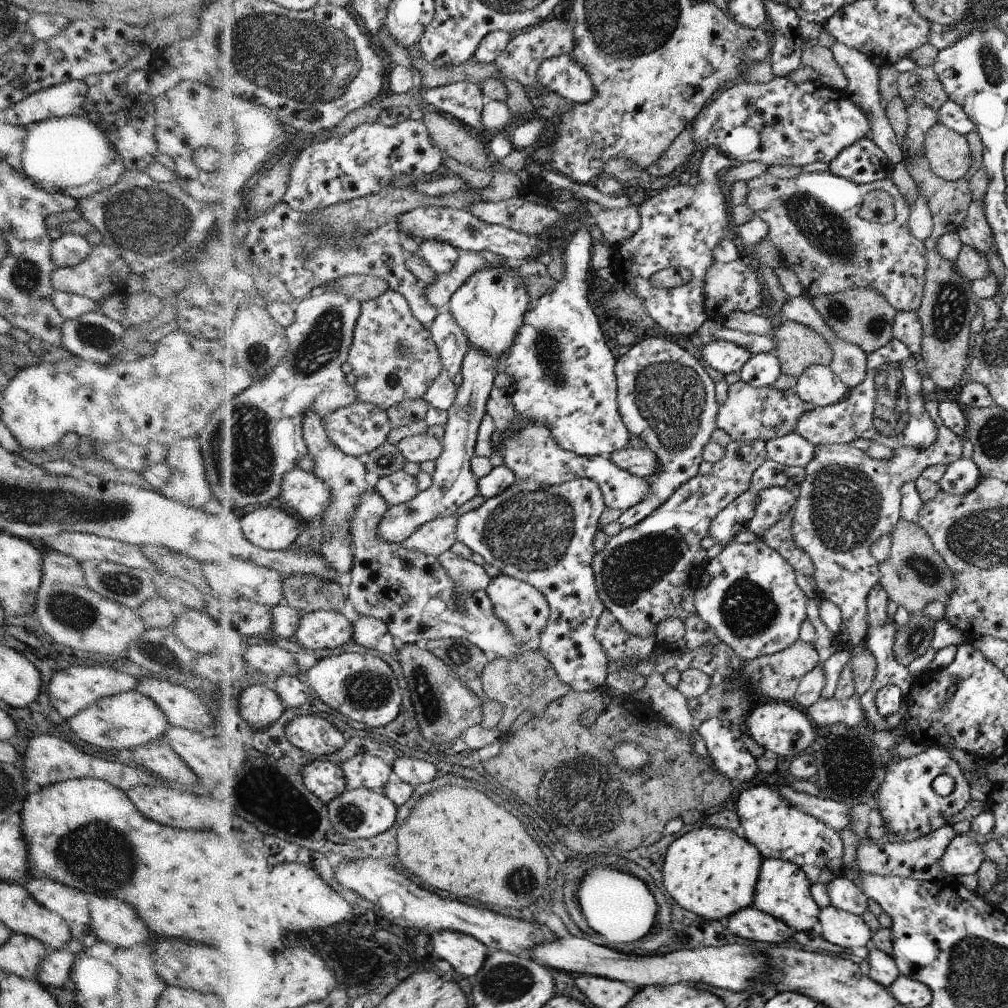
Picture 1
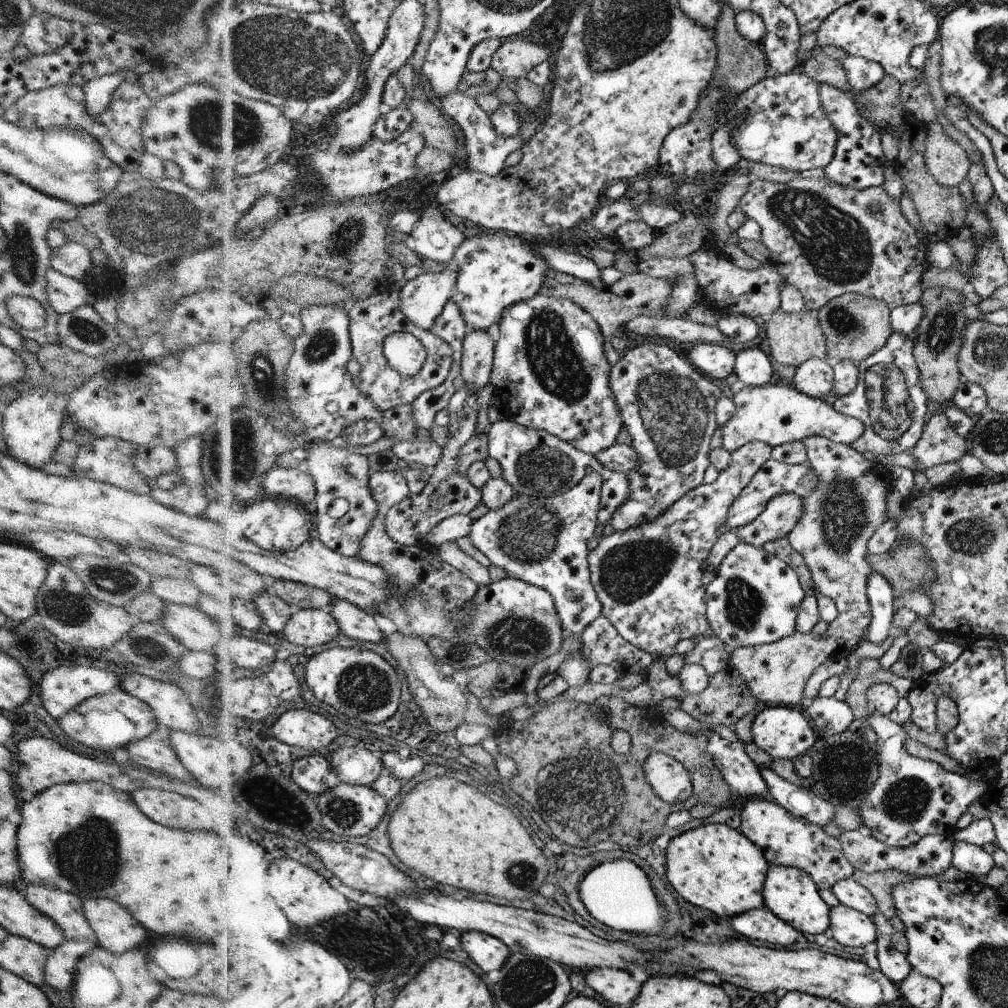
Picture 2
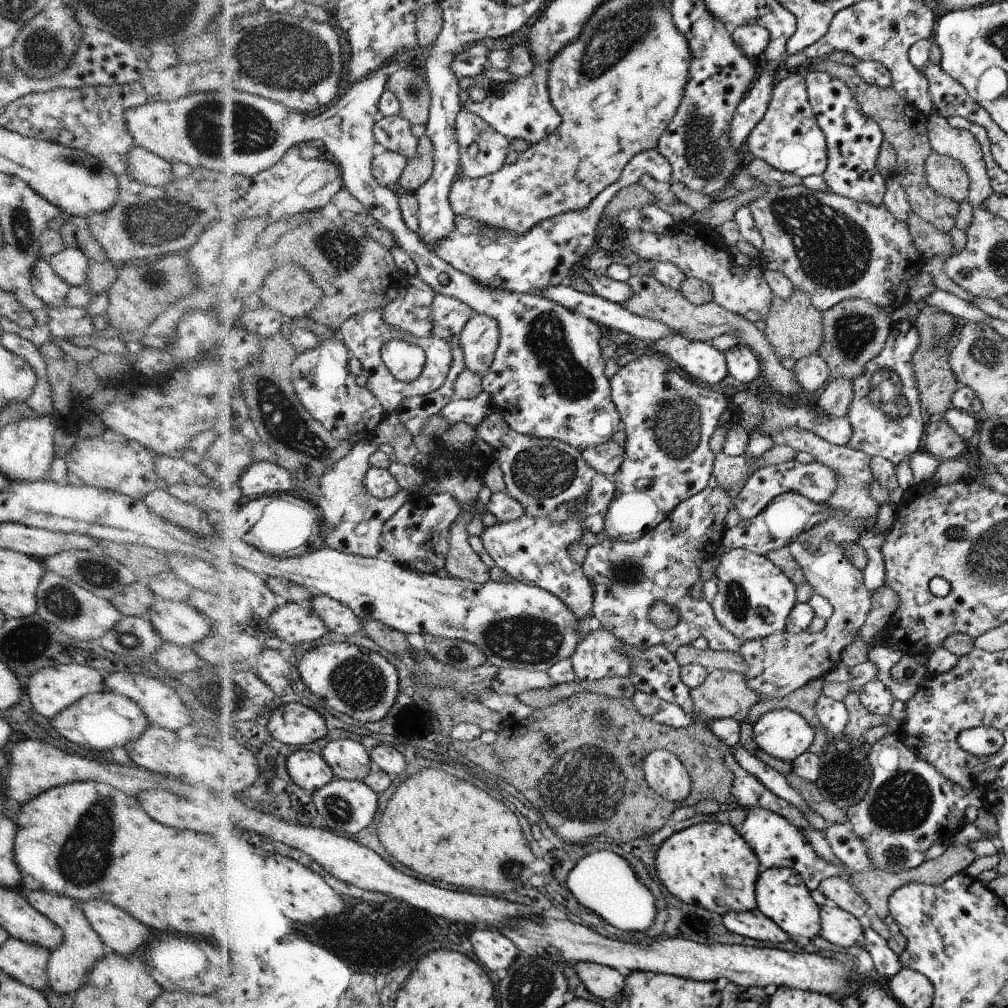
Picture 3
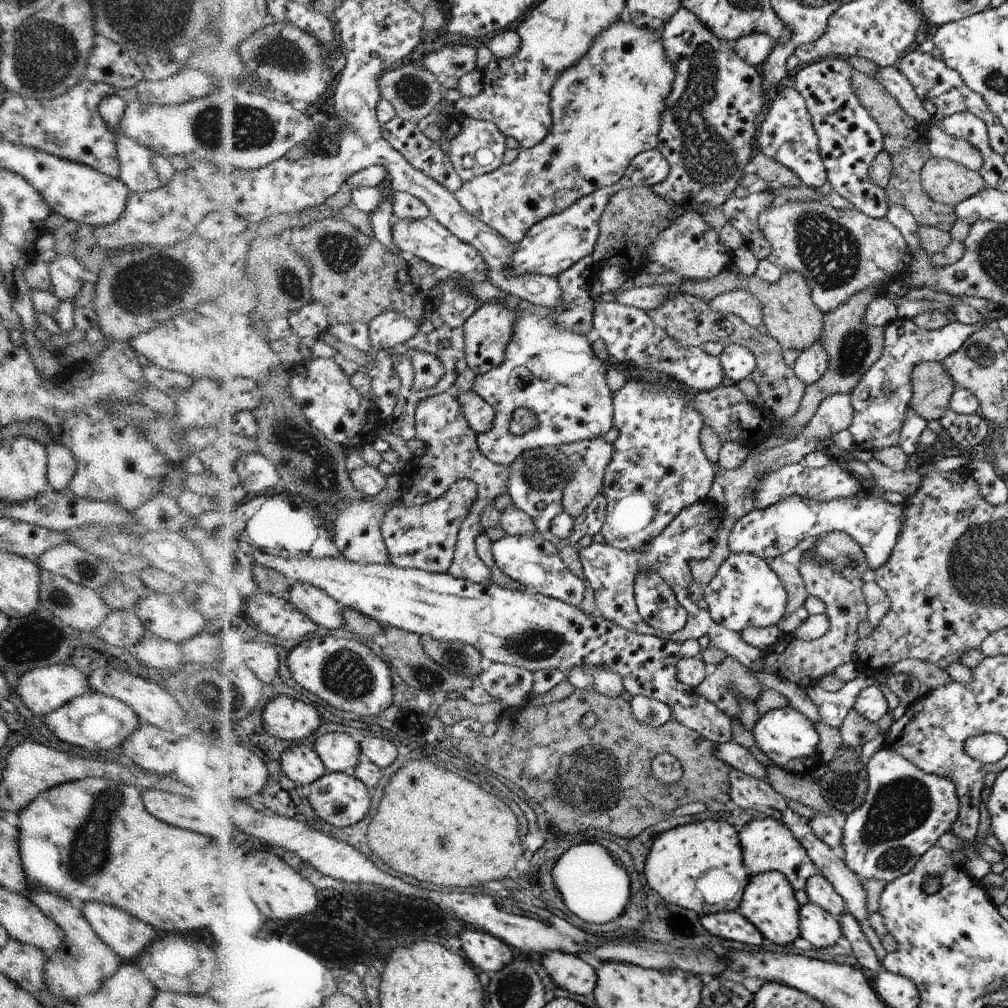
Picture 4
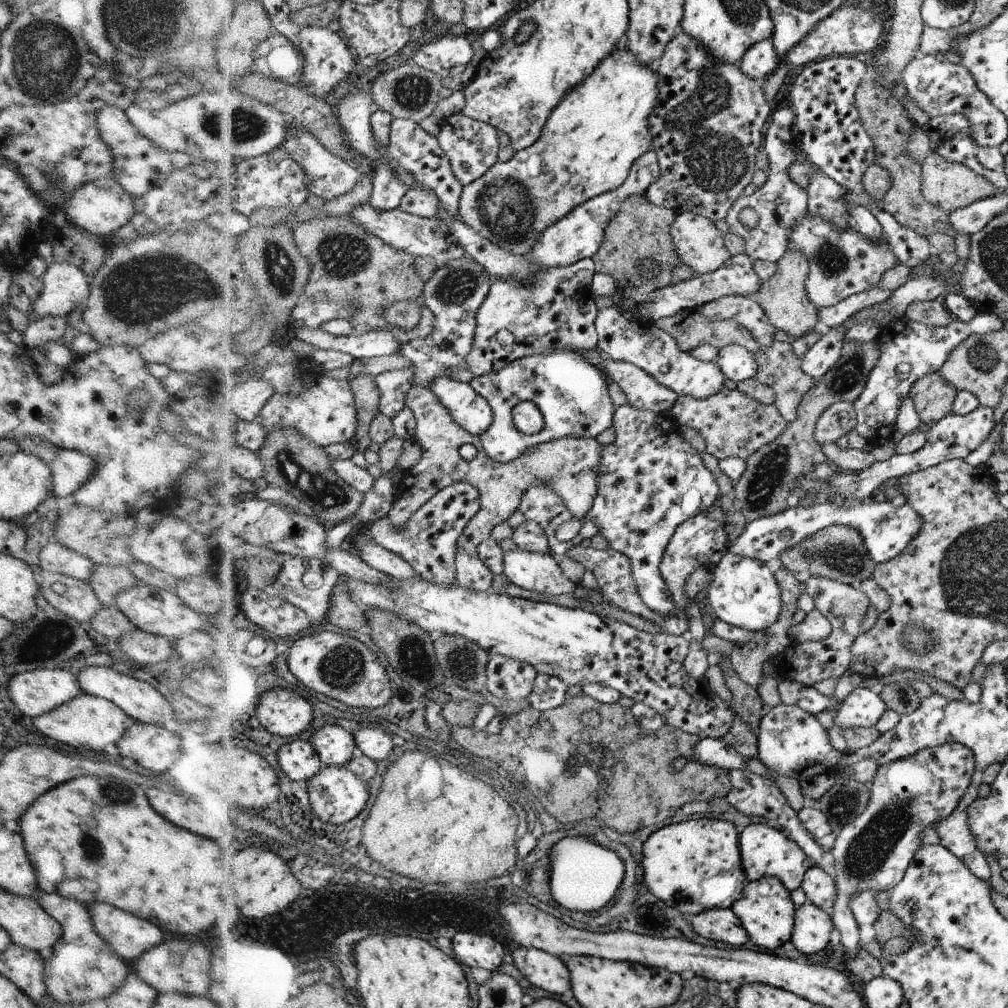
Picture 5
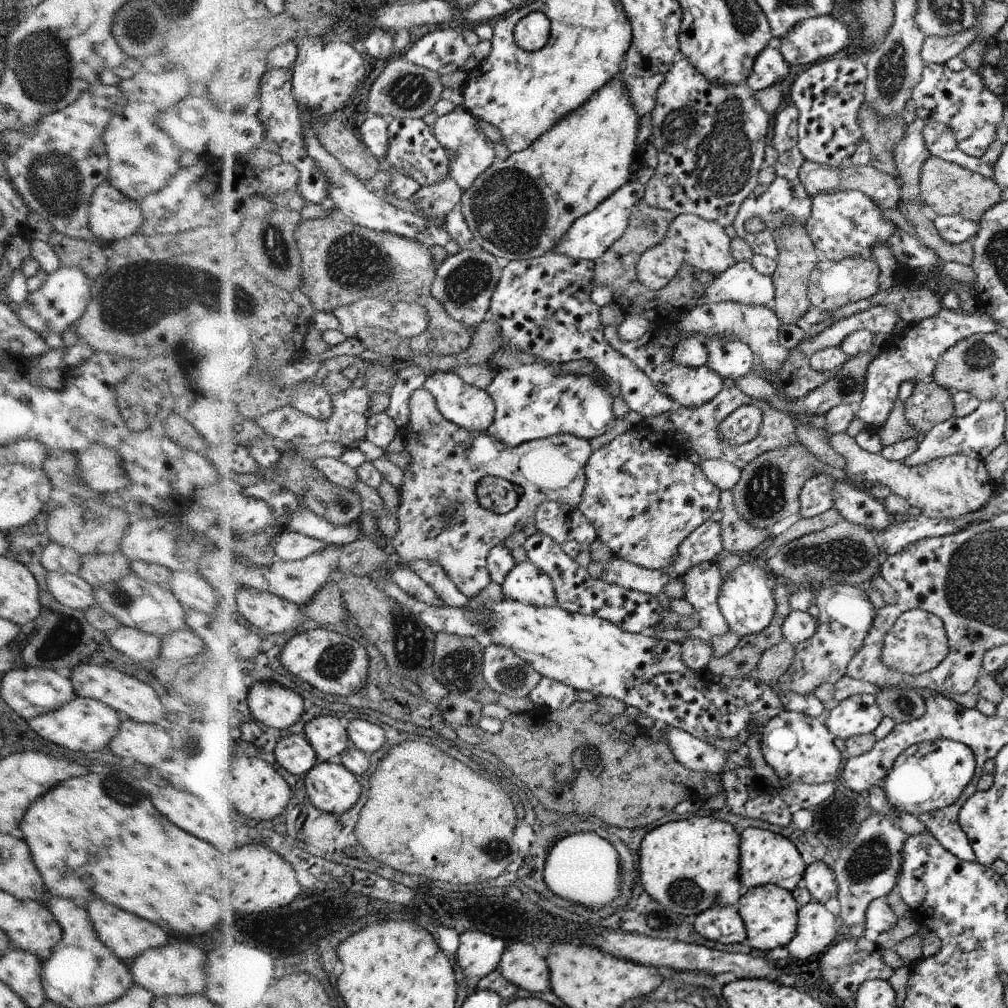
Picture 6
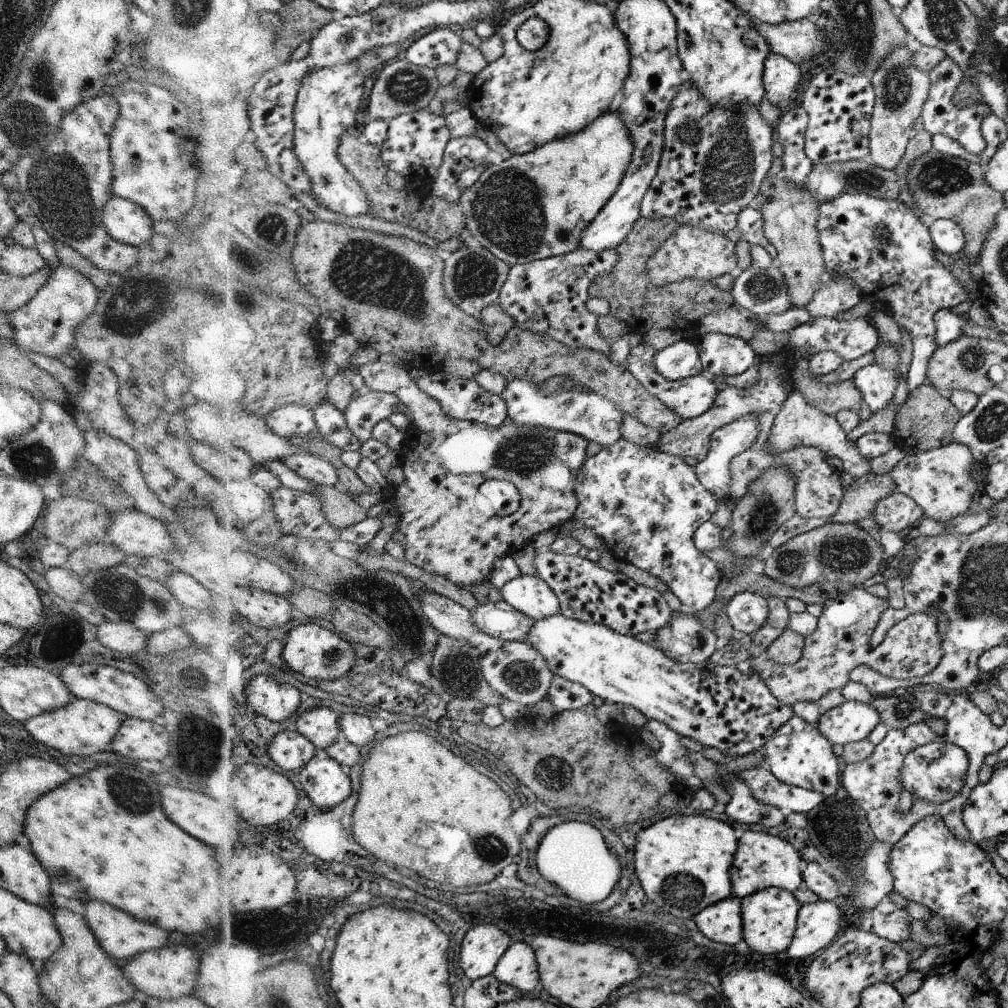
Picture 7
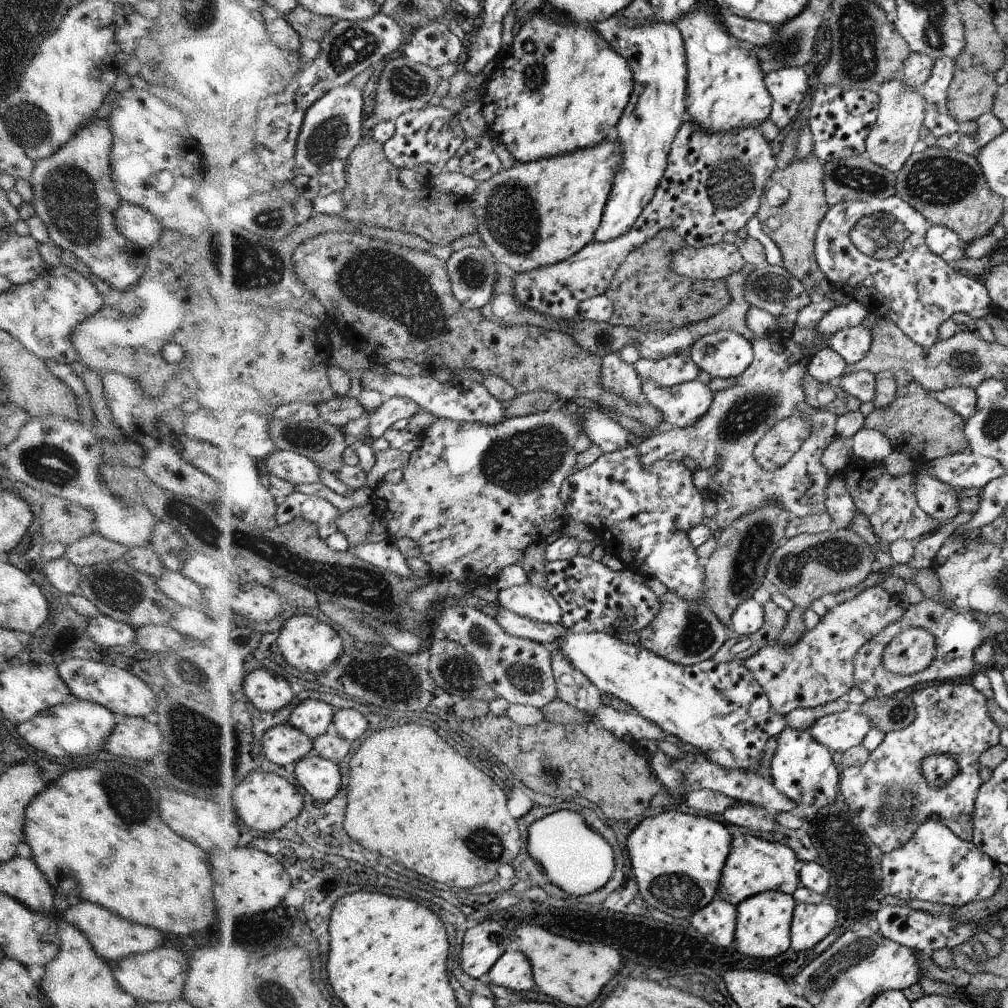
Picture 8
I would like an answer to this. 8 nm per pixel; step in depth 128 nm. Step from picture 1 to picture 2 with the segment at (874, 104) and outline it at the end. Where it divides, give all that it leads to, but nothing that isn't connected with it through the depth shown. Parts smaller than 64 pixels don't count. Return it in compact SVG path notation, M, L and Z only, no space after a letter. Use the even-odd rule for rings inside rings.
M849 55L841 61L852 92L848 92L853 100L860 96L864 90L876 86L884 78L885 70L881 64L864 57Z

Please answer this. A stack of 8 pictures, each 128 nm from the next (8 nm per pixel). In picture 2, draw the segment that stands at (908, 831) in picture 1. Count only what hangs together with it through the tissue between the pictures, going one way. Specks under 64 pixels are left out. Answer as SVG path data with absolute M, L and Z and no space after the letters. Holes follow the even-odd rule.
M871 710L864 725L872 726L876 732L878 778L870 789L858 812L862 828L876 840L890 848L908 848L928 835L948 835L948 828L954 828L958 818L968 806L989 788L987 780L974 780L958 772L947 771L938 762L924 760L909 754L903 745L908 737L904 726L888 718L888 715Z

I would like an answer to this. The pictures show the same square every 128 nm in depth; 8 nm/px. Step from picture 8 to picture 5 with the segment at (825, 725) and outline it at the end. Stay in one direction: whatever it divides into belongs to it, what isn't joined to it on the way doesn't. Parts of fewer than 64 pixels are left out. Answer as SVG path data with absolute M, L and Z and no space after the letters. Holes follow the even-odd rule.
M859 687L843 700L836 713L835 724L842 730L848 727L876 726L887 710L878 690Z

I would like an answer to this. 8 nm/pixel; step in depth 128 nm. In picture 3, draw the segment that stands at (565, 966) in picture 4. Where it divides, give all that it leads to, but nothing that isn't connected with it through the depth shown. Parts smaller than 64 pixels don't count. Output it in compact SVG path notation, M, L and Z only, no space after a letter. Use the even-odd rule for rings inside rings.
M590 962L572 964L584 988L602 1000L616 1000L626 986L626 975L619 970Z

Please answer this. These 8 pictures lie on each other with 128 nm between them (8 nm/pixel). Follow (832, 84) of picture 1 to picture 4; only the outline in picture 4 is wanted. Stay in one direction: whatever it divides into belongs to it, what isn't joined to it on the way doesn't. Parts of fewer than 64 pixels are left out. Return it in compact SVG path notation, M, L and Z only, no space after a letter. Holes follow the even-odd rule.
M854 69L854 74L850 81L852 90L860 104L874 118L874 122L880 127L883 138L883 149L890 154L892 160L892 174L885 188L888 204L904 205L916 220L919 226L929 226L950 232L957 220L954 214L954 206L940 204L929 198L921 184L921 170L926 161L931 157L927 140L925 139L926 125L916 122L914 118L908 116L899 102L893 98L884 88L880 87L880 82L869 75Z

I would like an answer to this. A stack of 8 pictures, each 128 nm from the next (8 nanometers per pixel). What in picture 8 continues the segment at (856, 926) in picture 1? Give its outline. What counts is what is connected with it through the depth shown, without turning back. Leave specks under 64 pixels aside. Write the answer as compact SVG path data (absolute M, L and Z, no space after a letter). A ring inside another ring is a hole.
M830 902L820 904L797 903L793 914L793 945L800 950L814 948L820 940L824 940L837 926L837 907Z

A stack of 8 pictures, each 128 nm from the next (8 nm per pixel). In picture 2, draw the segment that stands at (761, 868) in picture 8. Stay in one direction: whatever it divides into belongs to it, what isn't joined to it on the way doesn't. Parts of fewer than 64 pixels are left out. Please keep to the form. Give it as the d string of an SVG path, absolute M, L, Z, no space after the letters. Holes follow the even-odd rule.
M751 798L741 809L742 834L757 843L764 851L770 865L784 865L805 870L813 877L818 888L830 889L842 879L853 876L856 868L845 857L841 841L822 829L809 819L790 814L785 807L774 800L767 801Z

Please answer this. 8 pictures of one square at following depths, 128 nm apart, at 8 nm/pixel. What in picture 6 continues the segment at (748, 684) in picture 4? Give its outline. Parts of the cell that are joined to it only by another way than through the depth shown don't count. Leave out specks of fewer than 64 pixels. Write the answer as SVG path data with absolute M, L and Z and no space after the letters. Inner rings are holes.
M780 583L777 586L775 589L776 616L773 621L760 633L740 637L733 652L722 658L714 657L707 669L724 677L746 678L748 674L756 671L765 650L785 640L782 637L782 624L791 612L789 601L791 591Z

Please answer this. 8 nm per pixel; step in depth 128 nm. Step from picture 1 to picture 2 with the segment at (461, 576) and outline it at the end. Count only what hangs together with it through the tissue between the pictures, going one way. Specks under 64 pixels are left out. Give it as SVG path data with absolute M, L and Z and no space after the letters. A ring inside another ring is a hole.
M458 540L444 544L439 553L446 562L449 562L452 566L462 570L464 574L470 576L479 587L488 586L491 583L488 569L478 563L477 560L474 560L470 554L464 552L460 548Z

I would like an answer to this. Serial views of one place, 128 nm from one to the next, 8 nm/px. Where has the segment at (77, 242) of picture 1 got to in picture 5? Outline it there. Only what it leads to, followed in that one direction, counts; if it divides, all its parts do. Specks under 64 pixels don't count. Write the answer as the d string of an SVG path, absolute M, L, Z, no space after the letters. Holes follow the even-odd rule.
M52 262L43 277L43 290L33 302L38 319L70 315L89 297L90 284L85 273L74 263Z

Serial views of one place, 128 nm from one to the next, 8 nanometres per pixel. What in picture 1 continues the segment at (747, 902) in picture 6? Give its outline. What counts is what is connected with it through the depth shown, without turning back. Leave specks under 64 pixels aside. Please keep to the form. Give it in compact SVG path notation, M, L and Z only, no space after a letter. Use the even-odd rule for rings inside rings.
M770 858L764 862L761 878L756 889L756 898L753 907L780 919L794 932L810 932L817 922L820 922L821 908L812 899L810 888L812 880L798 867L796 863L783 859Z

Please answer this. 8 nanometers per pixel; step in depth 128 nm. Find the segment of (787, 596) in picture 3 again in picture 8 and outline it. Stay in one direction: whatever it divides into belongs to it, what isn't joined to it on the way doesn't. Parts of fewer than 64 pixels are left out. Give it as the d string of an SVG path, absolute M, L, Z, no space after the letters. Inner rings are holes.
M755 597L744 600L730 618L730 628L736 636L748 637L749 634L756 633L765 624L765 609Z

